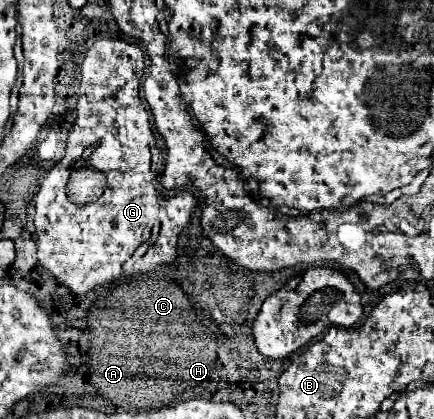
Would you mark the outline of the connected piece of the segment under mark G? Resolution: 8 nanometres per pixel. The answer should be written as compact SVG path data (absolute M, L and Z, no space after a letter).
M100 37L88 51L86 57L82 61L80 67L80 75L82 75L82 83L80 83L80 93L78 93L78 103L76 103L76 123L68 135L66 141L66 155L54 163L54 167L48 171L48 175L44 177L36 197L34 197L34 205L36 205L36 213L34 213L34 227L36 227L36 237L38 237L38 263L48 269L60 283L64 283L74 295L86 295L88 291L102 287L102 285L110 285L110 283L118 283L124 275L136 275L136 273L148 273L160 267L170 267L176 265L176 243L178 237L182 233L182 229L186 229L190 225L190 219L198 207L198 199L196 189L189 187L190 191L182 189L176 195L162 195L160 189L156 189L154 185L155 174L151 171L151 145L154 141L154 133L150 127L150 119L148 113L144 109L144 103L140 101L138 95L138 87L140 87L140 79L144 73L144 51L138 43L128 43L124 39L112 39L112 37Z

